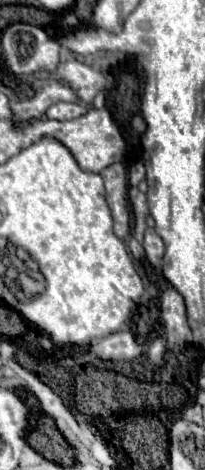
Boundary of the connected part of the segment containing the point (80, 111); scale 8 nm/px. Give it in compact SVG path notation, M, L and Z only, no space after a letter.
M56 103L46 111L48 119L58 119L58 121L66 121L66 119L74 119L86 113L86 107L78 105L78 103Z

